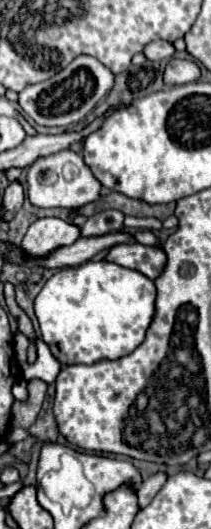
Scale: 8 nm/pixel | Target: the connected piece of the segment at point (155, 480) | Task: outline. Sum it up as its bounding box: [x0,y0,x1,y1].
[137,471,169,507]

